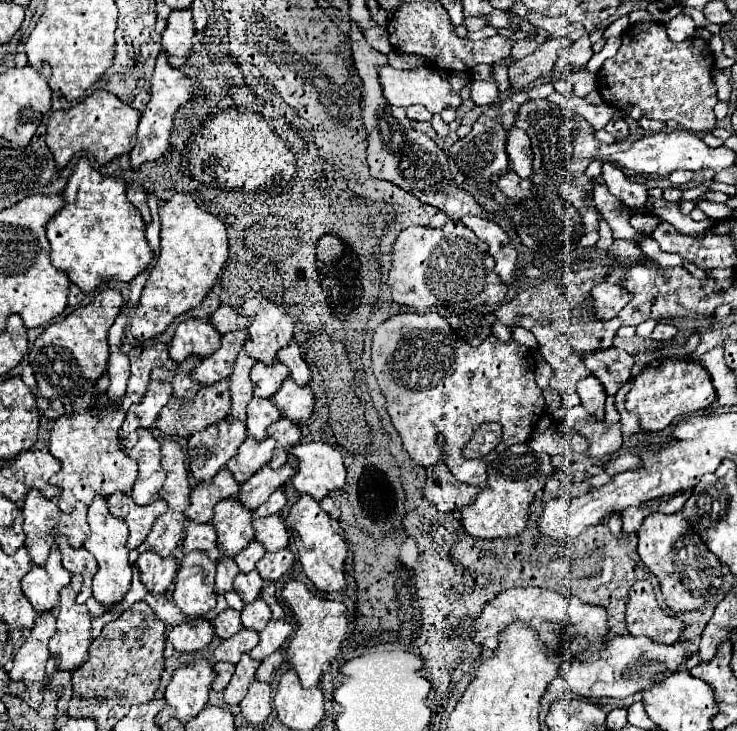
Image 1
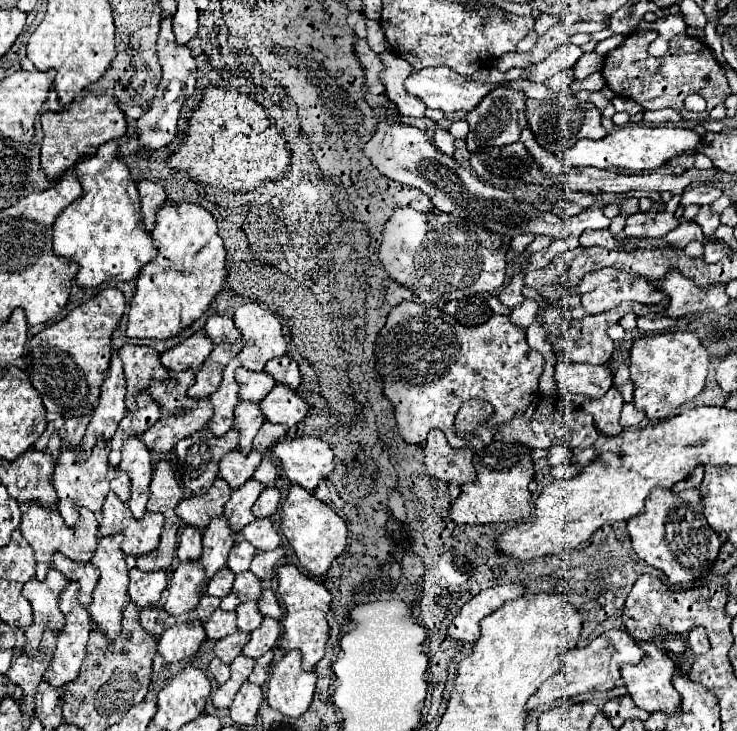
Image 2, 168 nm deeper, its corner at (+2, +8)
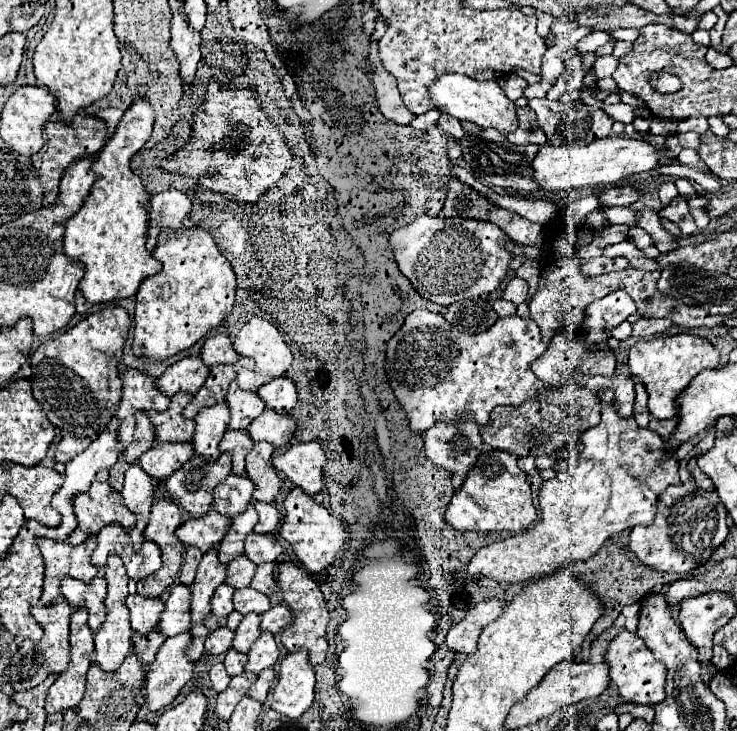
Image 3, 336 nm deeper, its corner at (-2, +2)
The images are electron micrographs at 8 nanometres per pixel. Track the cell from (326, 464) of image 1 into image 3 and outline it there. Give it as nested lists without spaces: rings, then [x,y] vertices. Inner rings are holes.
[[[313,440],[305,444],[293,444],[285,452],[277,452],[271,462],[277,472],[283,472],[303,492],[321,492],[323,468],[327,464],[327,458],[319,442]]]

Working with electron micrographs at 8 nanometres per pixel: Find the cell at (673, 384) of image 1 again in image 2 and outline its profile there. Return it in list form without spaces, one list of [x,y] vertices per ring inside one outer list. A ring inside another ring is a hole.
[[[667,332],[637,340],[629,350],[629,370],[635,384],[635,408],[645,410],[649,420],[671,416],[679,406],[691,402],[703,388],[709,368],[709,354],[691,332]]]

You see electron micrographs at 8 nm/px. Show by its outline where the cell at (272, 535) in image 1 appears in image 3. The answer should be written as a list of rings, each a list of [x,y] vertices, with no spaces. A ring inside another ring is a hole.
[[[251,532],[245,540],[245,554],[247,558],[251,558],[251,562],[261,564],[261,562],[273,562],[279,558],[279,554],[283,552],[281,544],[271,538],[269,534],[257,534]]]

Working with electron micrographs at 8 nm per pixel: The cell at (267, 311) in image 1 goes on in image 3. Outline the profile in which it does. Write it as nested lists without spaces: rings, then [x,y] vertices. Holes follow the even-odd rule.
[[[253,316],[251,320],[247,320],[239,334],[233,340],[237,354],[241,356],[249,356],[255,360],[255,368],[253,370],[239,370],[237,372],[237,384],[241,388],[247,390],[259,390],[259,386],[263,386],[267,380],[273,380],[275,376],[283,376],[287,372],[287,368],[293,364],[293,354],[289,350],[289,346],[285,344],[285,340],[281,338],[279,330],[275,324],[271,324],[269,320],[263,320],[259,316]]]

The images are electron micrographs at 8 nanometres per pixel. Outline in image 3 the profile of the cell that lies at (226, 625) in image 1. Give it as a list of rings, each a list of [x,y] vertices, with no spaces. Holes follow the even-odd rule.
[[[221,626],[221,628],[213,630],[213,632],[207,636],[207,640],[205,640],[205,652],[207,652],[207,654],[213,654],[213,656],[225,654],[225,652],[231,648],[233,636],[235,636],[235,632],[229,630],[227,626]]]

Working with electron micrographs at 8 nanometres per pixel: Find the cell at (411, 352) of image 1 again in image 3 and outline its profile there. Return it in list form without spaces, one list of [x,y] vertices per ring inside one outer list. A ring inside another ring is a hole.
[[[413,310],[405,316],[399,332],[387,342],[387,360],[385,374],[395,392],[397,402],[405,408],[411,432],[423,434],[435,422],[451,422],[461,424],[463,418],[471,416],[479,428],[489,424],[489,414],[495,406],[519,406],[525,400],[537,398],[545,386],[531,372],[531,364],[545,352],[547,344],[541,340],[539,326],[531,318],[507,316],[497,318],[497,322],[475,336],[459,332],[453,324],[449,324],[441,314],[429,310]]]

